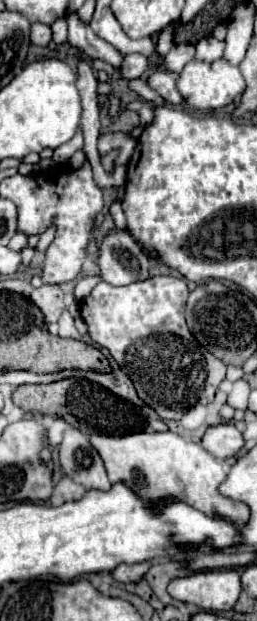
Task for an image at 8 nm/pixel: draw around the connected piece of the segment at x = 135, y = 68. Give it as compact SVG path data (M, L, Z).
M132 53L132 55L126 55L122 67L120 67L120 75L124 79L132 79L132 77L140 77L144 71L148 69L148 57L142 55L142 53Z

